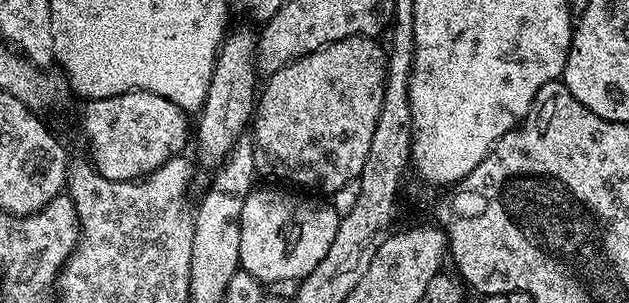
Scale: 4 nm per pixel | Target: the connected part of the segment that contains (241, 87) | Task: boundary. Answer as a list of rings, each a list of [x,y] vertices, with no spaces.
[[[233,26],[225,34],[216,53],[216,64],[210,77],[210,89],[206,101],[198,112],[200,124],[194,127],[194,147],[200,150],[200,159],[209,169],[215,169],[234,149],[234,145],[245,134],[244,126],[253,120],[258,102],[258,83],[256,87],[256,40],[255,30],[248,27]]]

